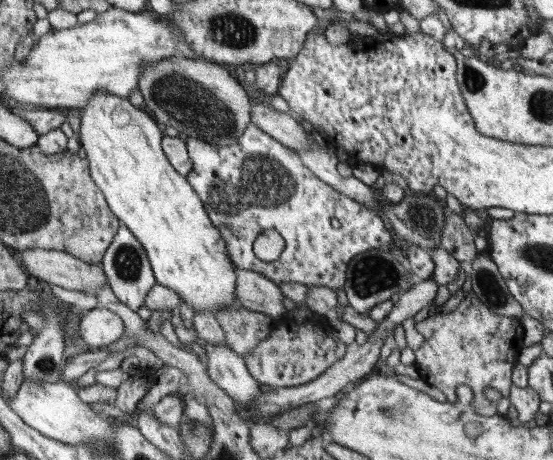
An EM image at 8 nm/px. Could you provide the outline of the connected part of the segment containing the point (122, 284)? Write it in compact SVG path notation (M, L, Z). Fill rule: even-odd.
M128 226L118 228L118 234L114 234L114 240L110 242L102 262L98 264L106 278L108 278L108 286L112 288L114 296L120 300L122 306L128 306L130 310L138 310L140 306L144 306L144 296L146 292L150 292L154 286L154 278L152 278L152 266L146 260L146 250L142 248L142 242L134 236L134 232Z

